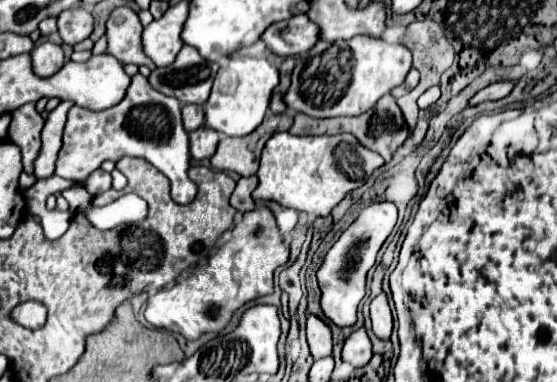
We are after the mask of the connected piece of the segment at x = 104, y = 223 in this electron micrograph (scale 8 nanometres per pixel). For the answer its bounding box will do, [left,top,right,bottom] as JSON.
[70,194,148,230]

